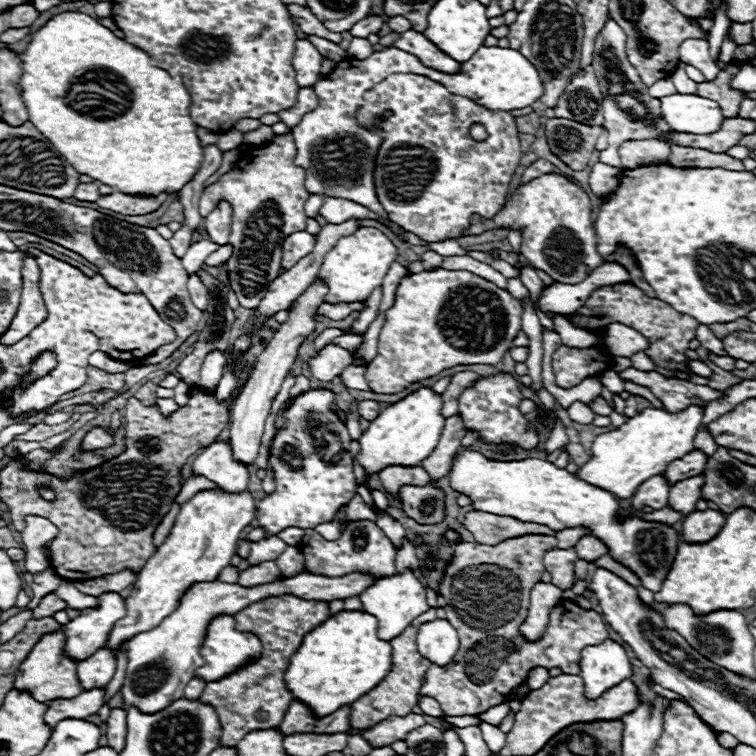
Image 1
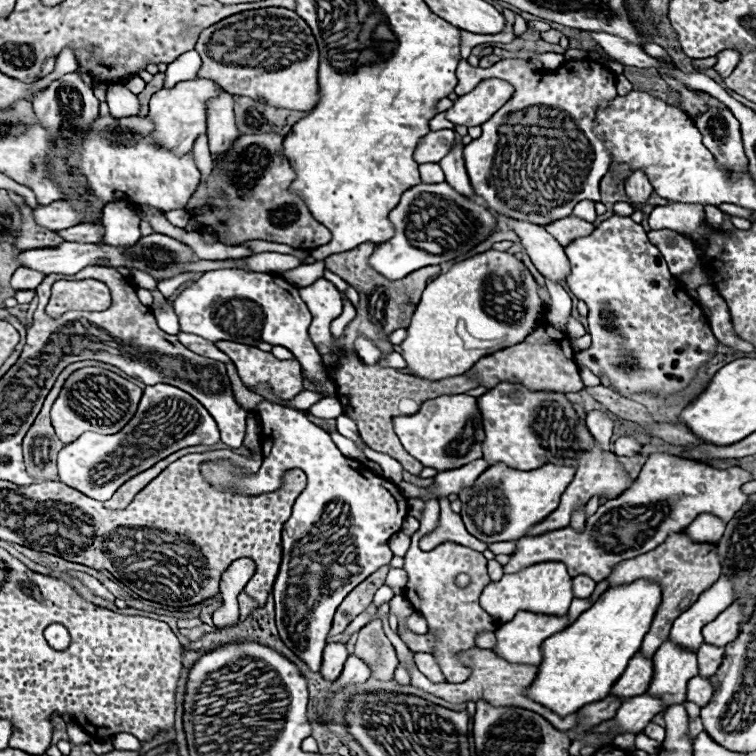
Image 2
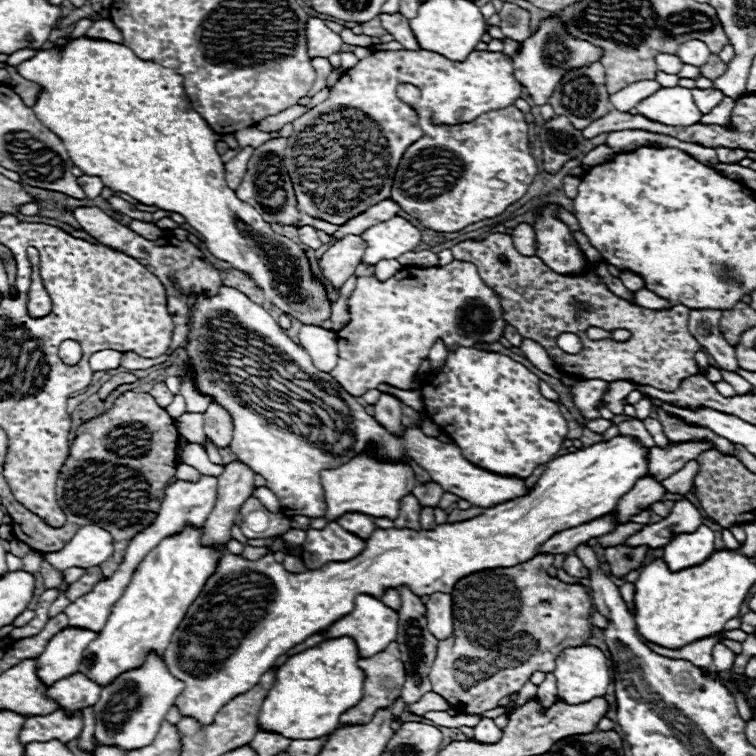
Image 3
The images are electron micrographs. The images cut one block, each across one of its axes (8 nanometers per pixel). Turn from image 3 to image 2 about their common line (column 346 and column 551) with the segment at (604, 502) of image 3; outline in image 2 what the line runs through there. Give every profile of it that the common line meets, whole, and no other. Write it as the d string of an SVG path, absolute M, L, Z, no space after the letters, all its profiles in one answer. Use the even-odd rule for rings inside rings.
M538 562L516 574L504 574L500 582L490 582L480 596L480 606L496 620L508 622L518 610L562 616L568 612L572 598L572 578L568 576L566 566L562 562Z

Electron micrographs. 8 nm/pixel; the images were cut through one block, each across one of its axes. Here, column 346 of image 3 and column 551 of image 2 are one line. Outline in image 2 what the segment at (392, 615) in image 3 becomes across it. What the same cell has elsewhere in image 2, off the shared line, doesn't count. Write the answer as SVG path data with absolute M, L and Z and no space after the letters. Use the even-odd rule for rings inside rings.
M522 610L514 616L514 620L504 622L496 630L494 652L514 664L538 666L542 662L542 642L564 630L568 624L568 614L548 616Z

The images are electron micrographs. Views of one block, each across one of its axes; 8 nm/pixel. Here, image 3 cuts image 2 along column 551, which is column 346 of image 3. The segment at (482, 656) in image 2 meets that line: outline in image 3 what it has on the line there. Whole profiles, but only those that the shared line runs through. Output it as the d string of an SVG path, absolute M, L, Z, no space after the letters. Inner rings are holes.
M392 642L390 646L386 646L380 654L376 654L372 658L360 658L358 666L366 674L366 678L364 678L364 698L362 698L362 702L352 706L352 710L348 710L348 714L340 716L340 724L366 724L366 722L370 722L372 714L378 708L390 706L400 696L400 690L404 686L404 664L400 660L400 650L398 650L396 642Z

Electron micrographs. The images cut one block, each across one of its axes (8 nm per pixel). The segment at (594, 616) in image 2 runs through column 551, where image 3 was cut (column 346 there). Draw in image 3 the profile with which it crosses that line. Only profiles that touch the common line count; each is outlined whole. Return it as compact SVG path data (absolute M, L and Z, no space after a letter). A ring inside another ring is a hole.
M352 638L324 640L314 648L290 656L276 672L276 682L262 702L258 718L260 730L290 740L316 740L334 732L340 724L340 714L356 706L362 698L364 672L356 662L358 650Z

